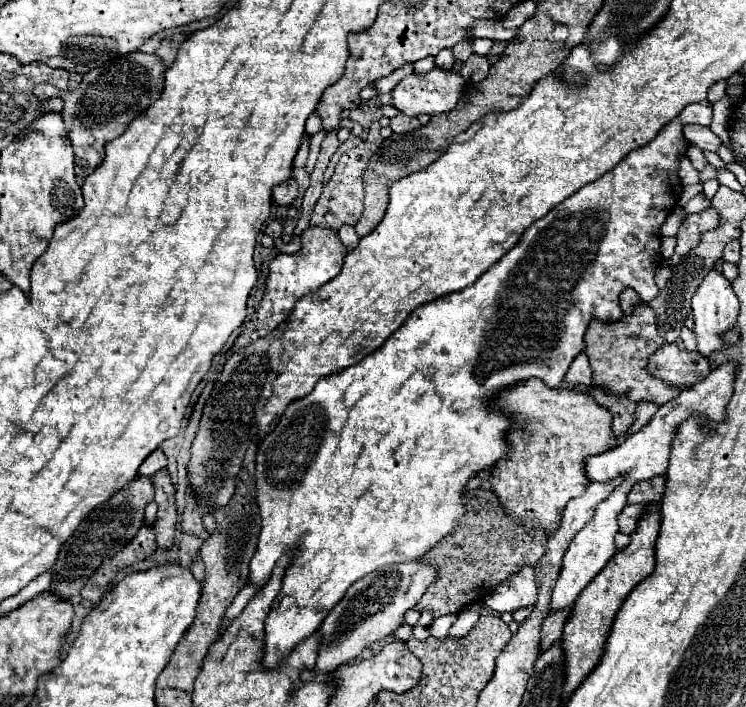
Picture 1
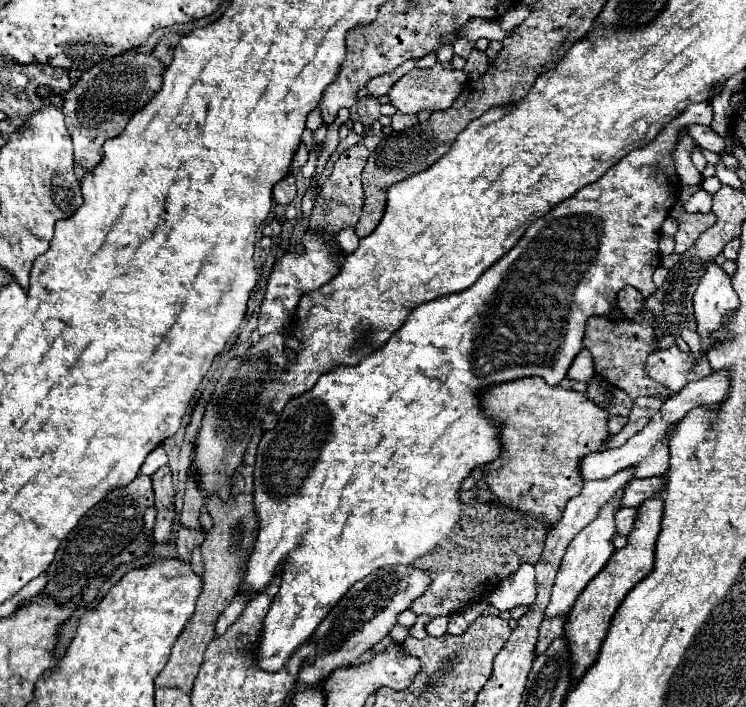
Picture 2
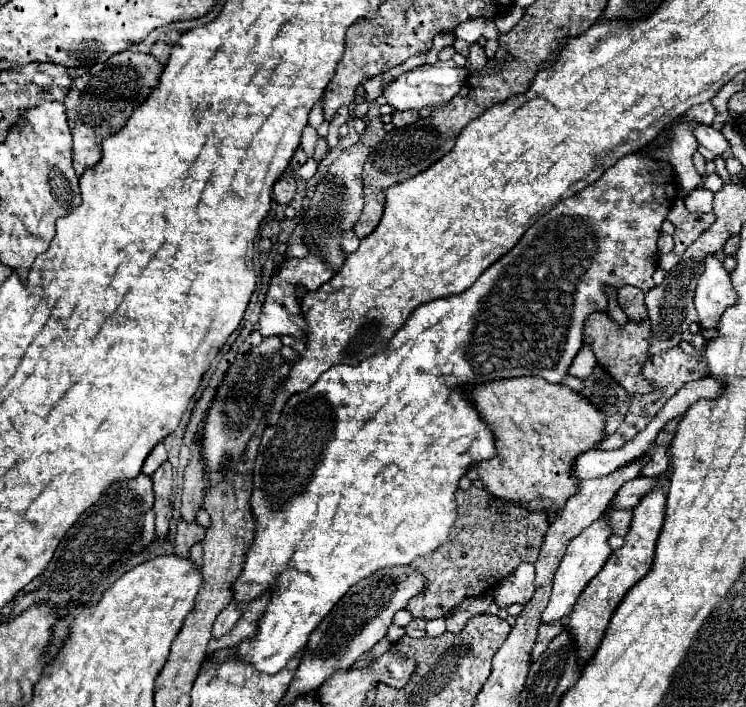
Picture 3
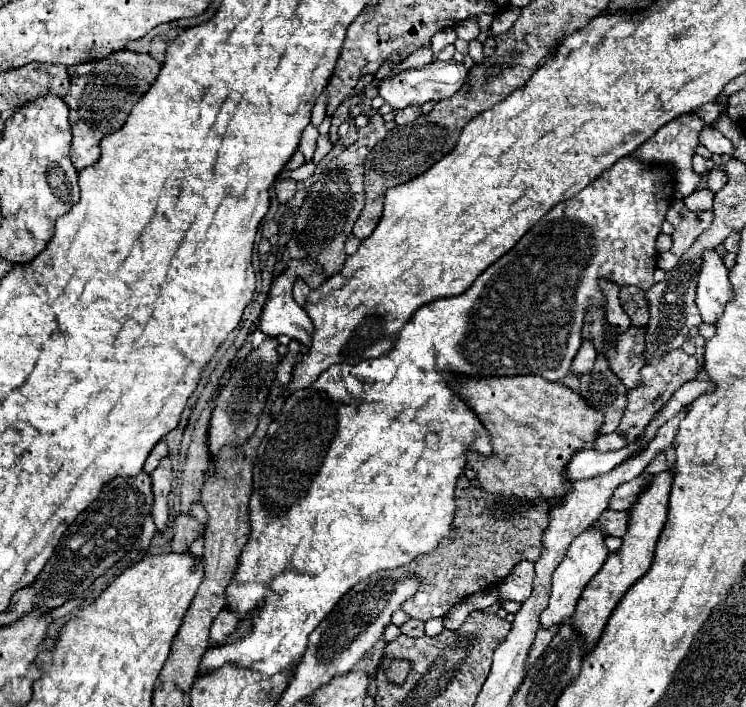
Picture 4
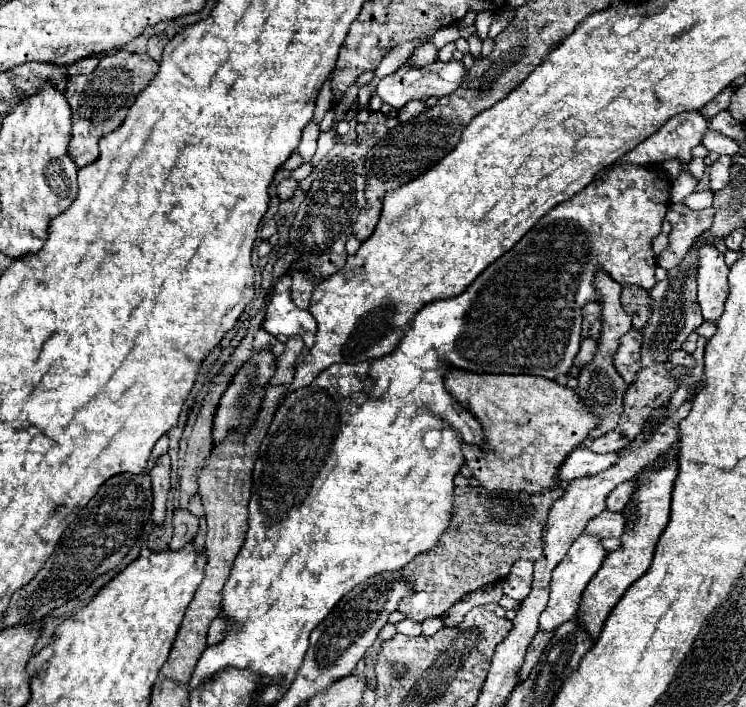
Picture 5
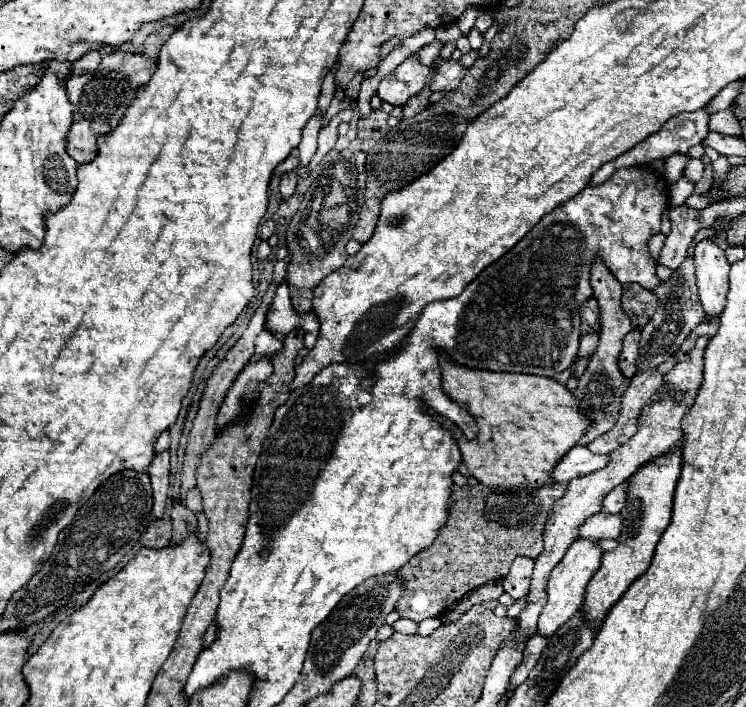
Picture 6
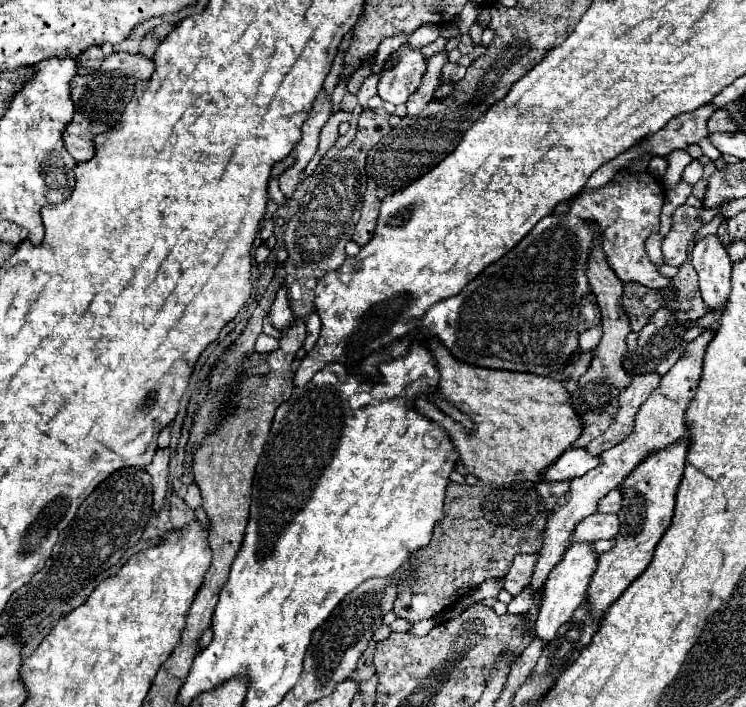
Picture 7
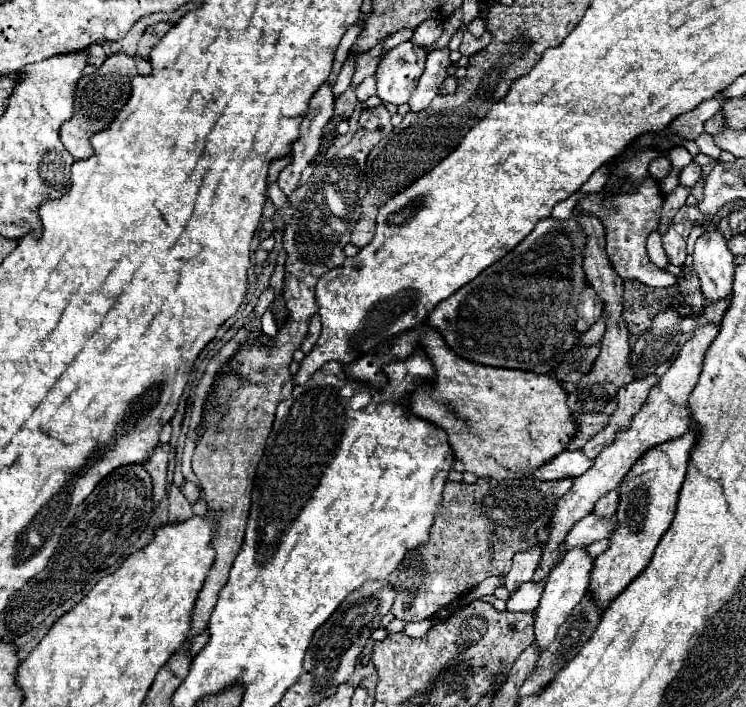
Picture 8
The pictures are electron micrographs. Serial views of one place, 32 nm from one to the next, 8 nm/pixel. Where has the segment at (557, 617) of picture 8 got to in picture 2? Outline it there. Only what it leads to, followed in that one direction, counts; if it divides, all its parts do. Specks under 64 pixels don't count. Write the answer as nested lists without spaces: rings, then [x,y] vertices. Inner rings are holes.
[[[618,490],[614,494],[614,498],[600,510],[598,518],[594,522],[590,522],[568,546],[564,558],[562,558],[562,564],[560,564],[560,570],[556,574],[556,582],[554,582],[554,588],[552,588],[552,598],[550,598],[550,604],[548,608],[544,610],[544,618],[556,618],[556,616],[564,616],[572,610],[576,598],[580,596],[580,592],[586,588],[586,584],[604,568],[604,564],[608,562],[608,558],[614,554],[614,546],[610,544],[612,536],[616,534],[614,532],[614,524],[612,524],[612,514],[620,508],[620,504],[616,502],[618,496],[622,496],[622,490]]]

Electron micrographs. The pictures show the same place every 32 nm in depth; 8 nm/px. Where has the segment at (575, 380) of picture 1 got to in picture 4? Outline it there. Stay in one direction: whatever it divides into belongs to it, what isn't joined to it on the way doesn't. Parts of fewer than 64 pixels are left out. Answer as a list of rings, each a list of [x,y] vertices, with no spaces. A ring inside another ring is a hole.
[[[584,340],[574,362],[572,362],[572,372],[582,374],[582,372],[590,372],[590,366],[594,366],[594,358],[596,358],[596,348],[592,342]]]

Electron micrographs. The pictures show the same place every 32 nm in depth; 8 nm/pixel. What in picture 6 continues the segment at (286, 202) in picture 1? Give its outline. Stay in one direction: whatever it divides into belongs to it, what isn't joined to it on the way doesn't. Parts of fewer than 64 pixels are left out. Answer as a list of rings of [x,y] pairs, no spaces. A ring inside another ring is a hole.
[[[292,170],[292,172],[288,172],[288,174],[284,174],[284,176],[280,178],[280,194],[282,194],[284,200],[288,200],[288,198],[294,194],[294,190],[296,190],[296,184],[298,184],[296,172],[298,172],[298,170]]]

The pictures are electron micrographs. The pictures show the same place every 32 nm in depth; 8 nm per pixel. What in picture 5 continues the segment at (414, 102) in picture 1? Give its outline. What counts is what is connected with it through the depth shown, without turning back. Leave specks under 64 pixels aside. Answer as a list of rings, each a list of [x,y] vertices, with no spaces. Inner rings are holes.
[[[451,59],[448,62],[442,62],[436,60],[434,63],[428,66],[412,66],[412,64],[404,64],[400,66],[394,74],[386,76],[380,80],[378,84],[378,90],[376,94],[390,106],[394,108],[402,108],[408,100],[426,100],[430,96],[448,96],[452,94],[456,88],[460,87],[460,84],[464,80],[466,69],[461,61]],[[456,86],[456,88],[454,88]]]

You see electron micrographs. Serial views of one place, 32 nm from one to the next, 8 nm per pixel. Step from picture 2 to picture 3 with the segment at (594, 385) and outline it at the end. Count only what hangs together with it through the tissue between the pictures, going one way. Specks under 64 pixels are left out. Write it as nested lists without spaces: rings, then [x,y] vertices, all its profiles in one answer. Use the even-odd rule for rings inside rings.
[[[602,364],[594,366],[594,372],[584,378],[584,388],[580,392],[584,398],[588,398],[590,404],[594,404],[598,410],[606,412],[606,434],[614,434],[622,422],[622,416],[628,408],[628,392],[602,368]]]

